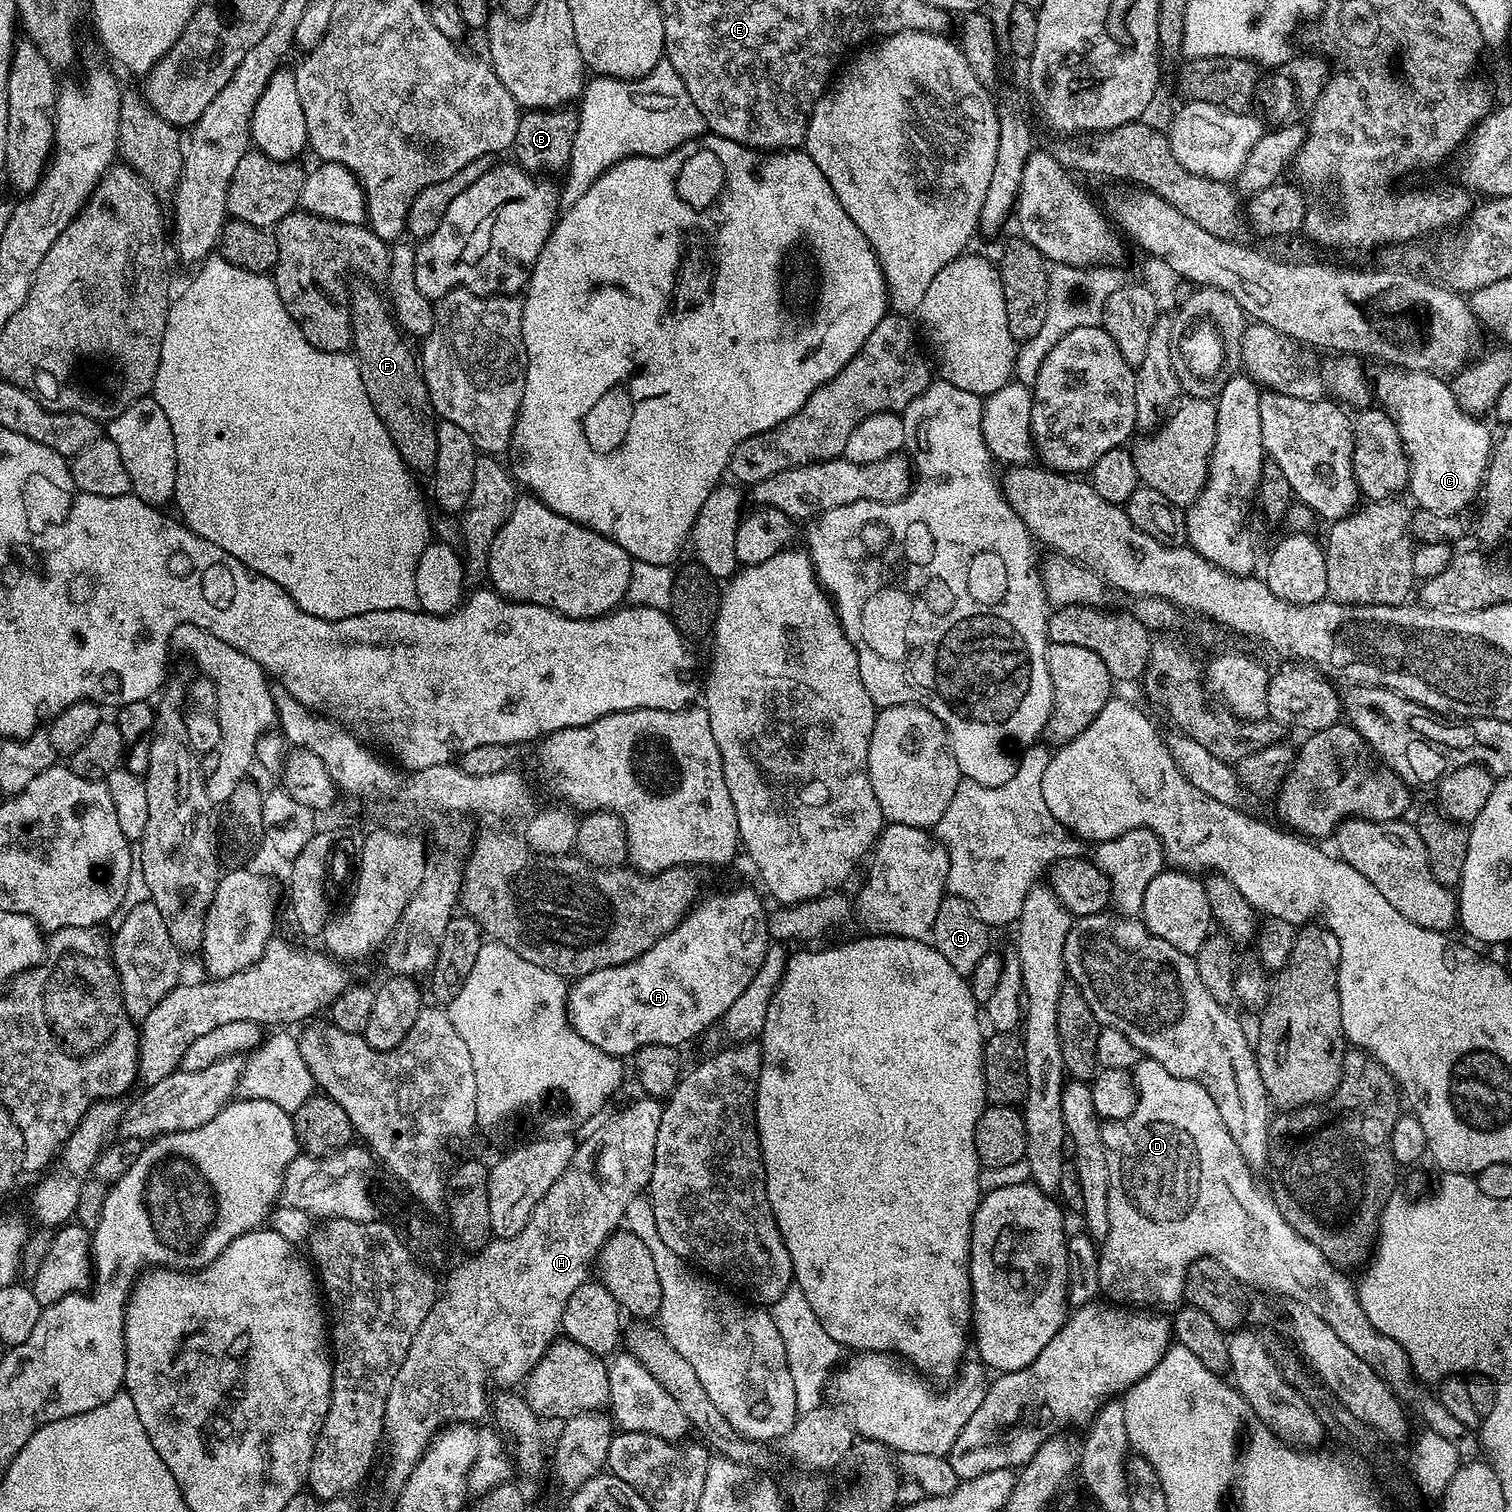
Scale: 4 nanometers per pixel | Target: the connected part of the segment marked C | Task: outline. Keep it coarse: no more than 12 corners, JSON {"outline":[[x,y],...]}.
{"outline":[[1381,367],[1419,507],[1477,499],[1494,432],[1434,372]]}

